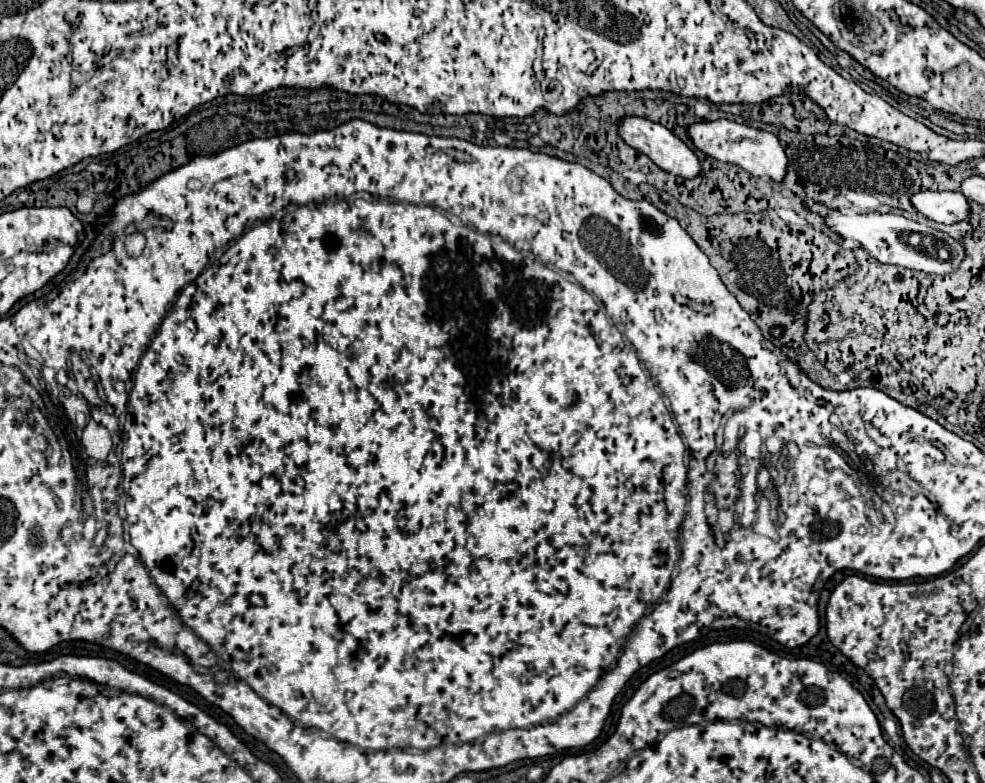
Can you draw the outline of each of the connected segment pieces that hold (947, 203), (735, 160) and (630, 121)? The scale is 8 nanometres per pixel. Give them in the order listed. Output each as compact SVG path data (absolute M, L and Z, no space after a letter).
M919 192L911 196L913 206L939 224L957 224L969 218L969 202L961 192Z
M719 118L715 122L693 124L689 128L689 136L691 136L695 148L705 152L707 156L711 156L715 160L721 160L721 162L741 166L743 170L747 170L753 176L769 178L773 182L781 182L783 176L787 174L789 160L785 156L783 146L777 140L777 136L771 134L771 132L757 130L757 128L747 126L747 124L737 124L737 122L731 122L727 118Z
M629 116L629 118L621 120L619 134L629 146L633 146L635 150L639 150L645 156L649 156L661 170L665 170L665 172L669 172L673 176L681 176L681 178L691 180L691 178L701 176L701 172L703 172L701 162L695 156L695 152L681 138L677 138L673 132L669 132L665 126L661 126L657 122L651 122L651 120L645 120L645 118L637 118L637 116Z

